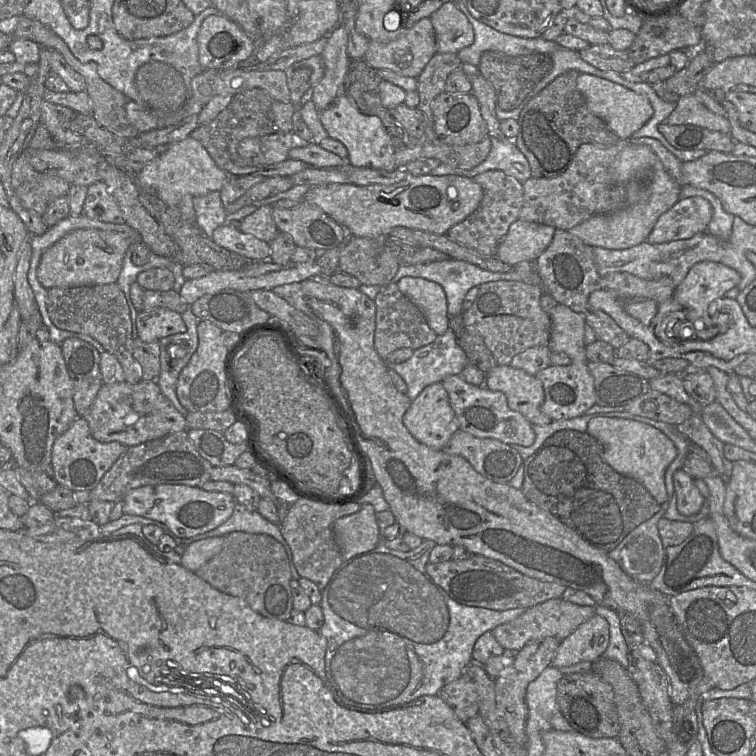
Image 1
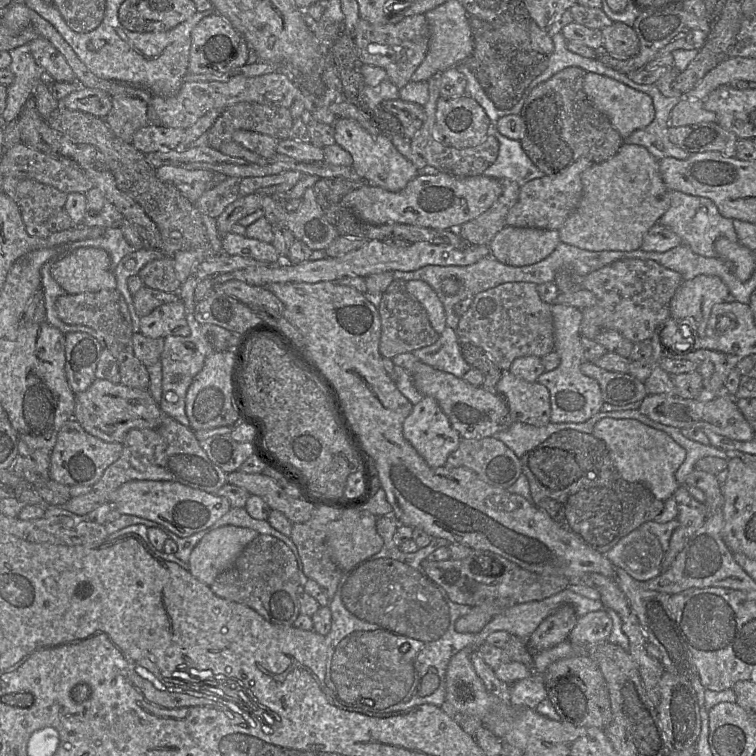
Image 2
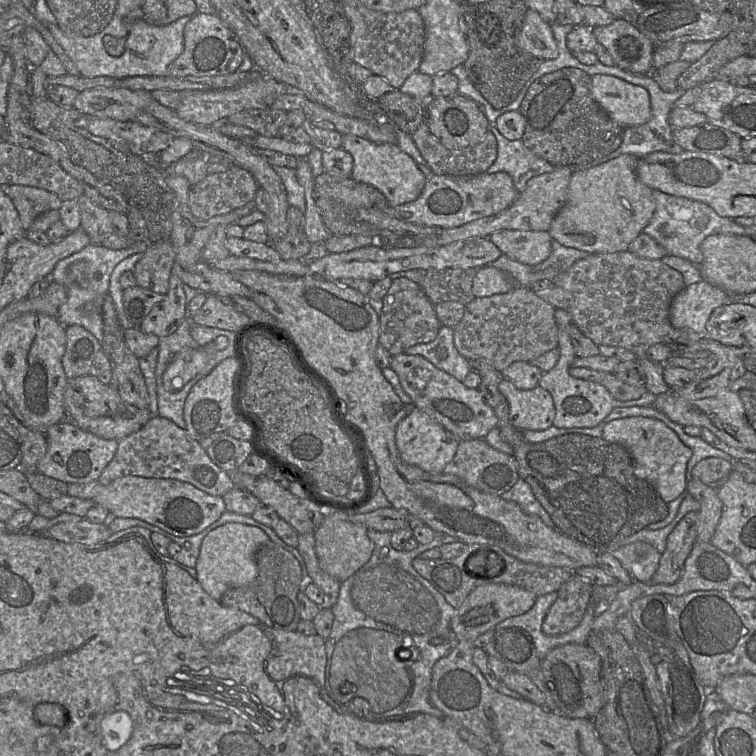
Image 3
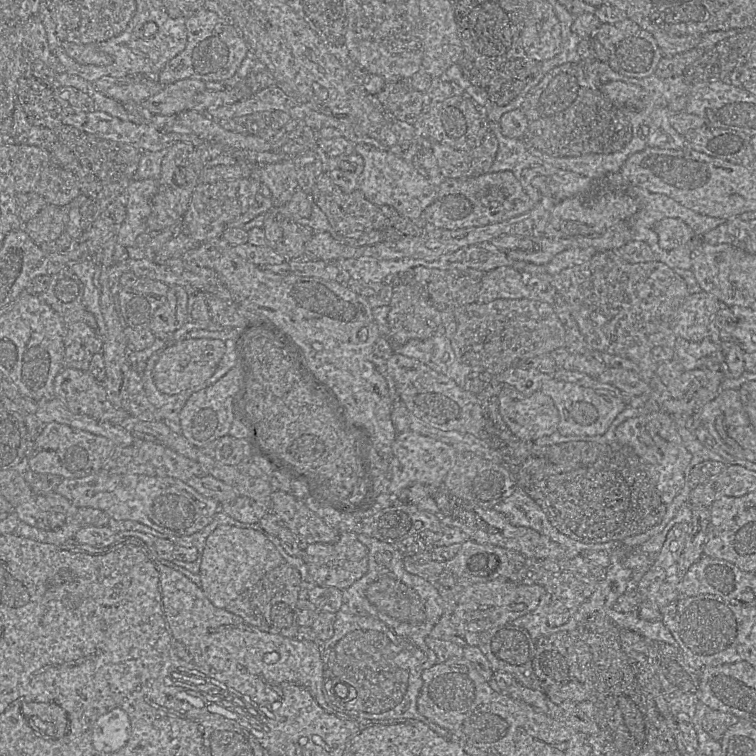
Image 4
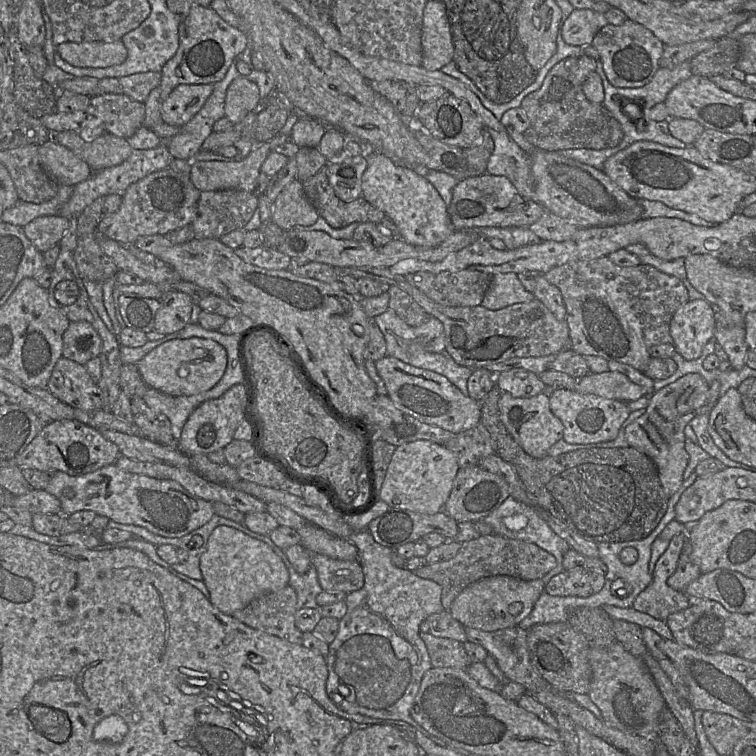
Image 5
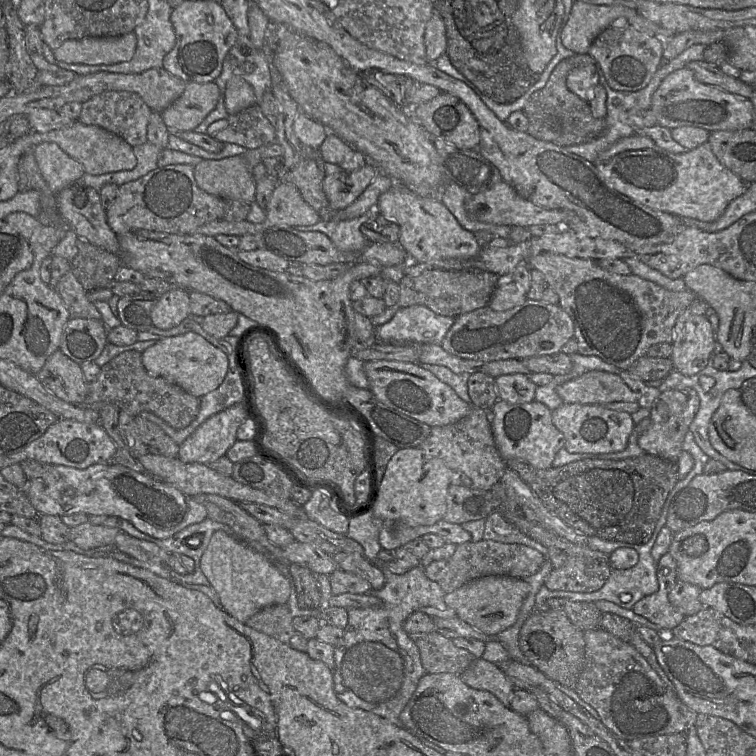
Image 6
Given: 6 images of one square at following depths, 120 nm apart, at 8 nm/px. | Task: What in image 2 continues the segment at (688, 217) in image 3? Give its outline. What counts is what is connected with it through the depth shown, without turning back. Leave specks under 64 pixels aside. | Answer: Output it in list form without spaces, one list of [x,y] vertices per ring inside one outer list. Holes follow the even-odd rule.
[[[669,191],[670,207],[669,209],[660,217],[658,223],[664,225],[665,227],[676,233],[682,240],[682,244],[687,245],[694,253],[704,256],[704,257],[717,257],[717,253],[714,250],[713,243],[718,237],[726,237],[732,242],[738,242],[738,236],[735,232],[733,226],[733,220],[730,218],[723,217],[716,205],[712,200],[706,197],[689,195],[680,191]],[[701,208],[707,208],[707,219],[705,222],[699,222],[696,225],[694,220],[697,211]]]

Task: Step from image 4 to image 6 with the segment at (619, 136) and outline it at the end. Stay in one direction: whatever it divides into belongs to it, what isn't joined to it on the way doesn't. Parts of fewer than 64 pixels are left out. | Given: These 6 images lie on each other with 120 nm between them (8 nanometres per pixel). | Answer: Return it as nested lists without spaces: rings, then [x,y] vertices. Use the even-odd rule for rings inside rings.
[[[575,54],[558,63],[546,85],[533,93],[524,107],[524,112],[529,119],[527,132],[539,139],[541,129],[561,129],[564,124],[574,125],[572,133],[562,134],[555,142],[560,146],[570,146],[588,142],[600,136],[606,129],[606,120],[593,116],[590,105],[567,87],[567,76],[575,68],[597,65],[596,60],[587,54]]]

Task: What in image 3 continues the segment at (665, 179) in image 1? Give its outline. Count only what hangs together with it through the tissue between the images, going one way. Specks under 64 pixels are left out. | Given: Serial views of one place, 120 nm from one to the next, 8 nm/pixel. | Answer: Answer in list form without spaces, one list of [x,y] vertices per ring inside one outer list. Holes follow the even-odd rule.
[[[622,154],[616,158],[613,158],[596,166],[592,166],[589,168],[574,168],[575,170],[570,179],[566,201],[554,216],[550,228],[548,230],[548,233],[550,234],[551,238],[565,247],[576,248],[582,251],[586,251],[589,254],[627,251],[632,241],[642,233],[645,226],[650,222],[656,209],[653,189],[642,183],[636,174],[636,166],[638,160],[639,158],[634,155]]]

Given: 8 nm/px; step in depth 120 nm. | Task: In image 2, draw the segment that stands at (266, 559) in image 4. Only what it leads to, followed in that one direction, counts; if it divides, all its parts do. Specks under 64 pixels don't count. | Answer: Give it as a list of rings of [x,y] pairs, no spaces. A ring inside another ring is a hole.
[[[224,525],[207,533],[191,551],[190,574],[210,587],[216,578],[230,569],[238,556],[259,533],[253,529]]]

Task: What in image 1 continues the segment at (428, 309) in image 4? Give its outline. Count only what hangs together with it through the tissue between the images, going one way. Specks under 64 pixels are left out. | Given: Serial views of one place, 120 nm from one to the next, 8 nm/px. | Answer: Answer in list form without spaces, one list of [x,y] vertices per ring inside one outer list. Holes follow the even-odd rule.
[[[394,282],[381,286],[375,298],[376,304],[376,329],[374,336],[374,346],[378,355],[385,361],[388,356],[395,350],[400,348],[411,348],[416,350],[435,341],[437,334],[428,325],[422,311],[398,288]]]

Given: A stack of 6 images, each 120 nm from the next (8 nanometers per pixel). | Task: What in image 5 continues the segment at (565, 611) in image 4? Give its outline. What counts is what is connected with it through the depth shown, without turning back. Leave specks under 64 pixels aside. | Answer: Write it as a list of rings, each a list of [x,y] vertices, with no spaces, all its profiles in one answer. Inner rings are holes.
[[[575,568],[553,576],[544,591],[551,596],[576,596],[586,598],[598,593],[605,584],[605,576],[596,572]]]

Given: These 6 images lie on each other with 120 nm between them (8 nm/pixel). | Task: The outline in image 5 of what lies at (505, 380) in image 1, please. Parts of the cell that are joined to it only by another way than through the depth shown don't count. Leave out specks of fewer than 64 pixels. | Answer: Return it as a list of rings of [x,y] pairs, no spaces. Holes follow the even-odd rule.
[[[544,391],[530,398],[517,398],[502,392],[499,399],[500,419],[516,443],[531,457],[543,458],[553,444],[563,439],[564,427],[550,409],[549,397]]]

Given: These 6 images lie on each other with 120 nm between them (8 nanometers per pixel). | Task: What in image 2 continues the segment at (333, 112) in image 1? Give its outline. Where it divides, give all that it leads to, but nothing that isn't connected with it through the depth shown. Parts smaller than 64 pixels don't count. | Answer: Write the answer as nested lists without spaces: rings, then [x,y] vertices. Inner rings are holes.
[[[337,118],[333,128],[336,144],[351,154],[352,167],[366,184],[399,192],[419,174],[418,169],[397,150],[386,134],[372,135],[354,120],[346,118]]]

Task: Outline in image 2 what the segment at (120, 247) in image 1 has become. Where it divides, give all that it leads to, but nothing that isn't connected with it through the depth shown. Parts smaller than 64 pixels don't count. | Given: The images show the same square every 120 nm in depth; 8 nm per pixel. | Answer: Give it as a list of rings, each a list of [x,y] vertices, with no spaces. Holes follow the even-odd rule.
[[[78,248],[53,263],[53,279],[68,294],[116,289],[109,254],[100,248]]]

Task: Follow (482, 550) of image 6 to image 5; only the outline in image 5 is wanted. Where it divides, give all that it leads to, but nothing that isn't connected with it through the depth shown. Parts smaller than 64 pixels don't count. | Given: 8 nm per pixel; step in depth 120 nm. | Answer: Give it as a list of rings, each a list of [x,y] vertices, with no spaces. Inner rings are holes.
[[[492,534],[480,535],[477,539],[463,542],[454,558],[433,564],[423,564],[413,572],[415,575],[430,579],[441,586],[442,606],[444,611],[449,611],[455,598],[470,584],[481,579],[506,575],[532,581],[542,579],[555,566],[555,557],[536,544]]]

